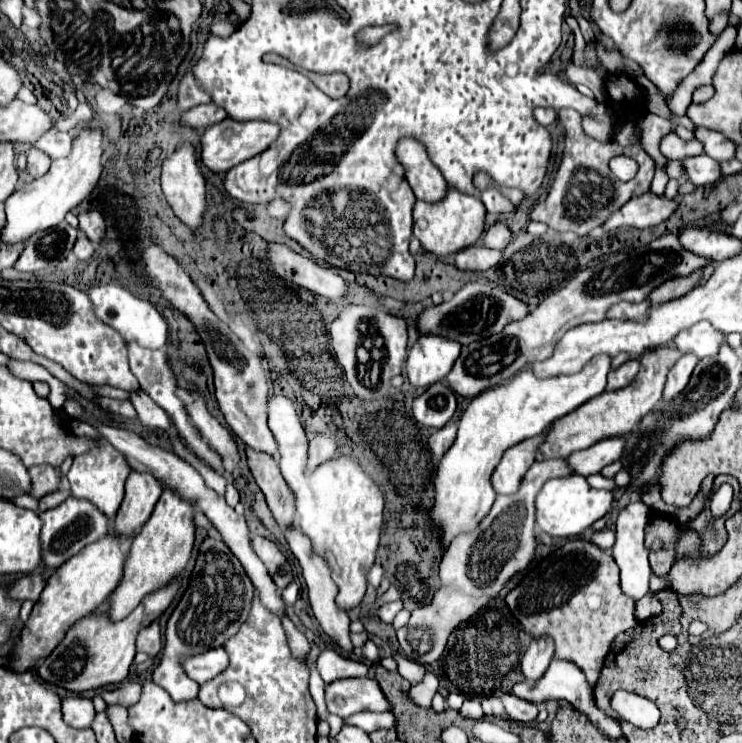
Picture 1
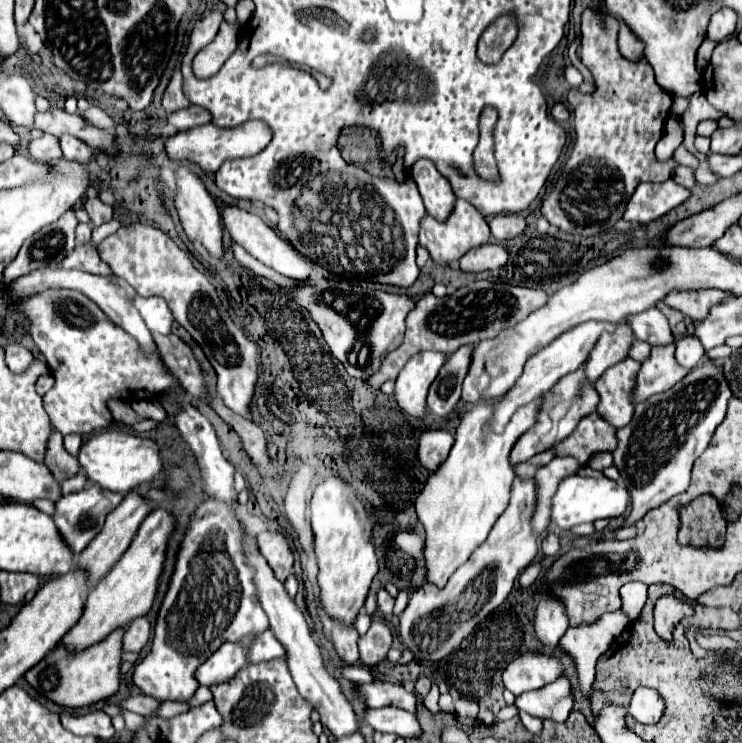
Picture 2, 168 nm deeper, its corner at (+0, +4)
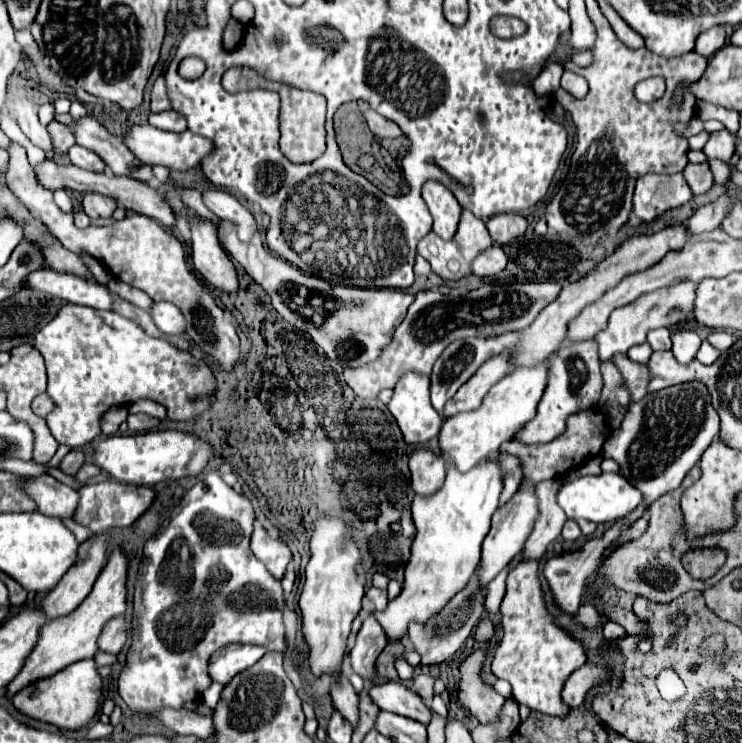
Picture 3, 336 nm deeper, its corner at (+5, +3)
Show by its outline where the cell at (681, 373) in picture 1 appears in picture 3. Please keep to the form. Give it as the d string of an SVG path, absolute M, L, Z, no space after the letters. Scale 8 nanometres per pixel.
M674 331L672 333L672 353L678 363L690 363L700 349L702 339L694 331Z

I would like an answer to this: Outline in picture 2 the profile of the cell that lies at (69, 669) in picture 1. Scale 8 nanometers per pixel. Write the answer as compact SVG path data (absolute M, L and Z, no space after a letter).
M125 628L115 630L99 644L95 644L83 652L77 652L77 654L69 654L63 650L63 646L57 646L55 650L49 652L49 656L41 658L41 662L35 664L25 674L25 680L29 682L31 688L35 688L47 700L55 702L57 706L71 708L71 710L85 708L85 706L91 706L91 704L111 698L119 688L121 630L125 630Z

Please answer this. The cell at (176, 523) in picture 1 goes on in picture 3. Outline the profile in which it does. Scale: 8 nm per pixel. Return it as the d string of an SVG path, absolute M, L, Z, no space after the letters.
M118 545L118 547L114 547L106 567L102 569L100 577L96 579L92 593L70 615L52 619L44 625L44 629L40 631L40 641L34 647L32 655L26 657L22 671L8 685L8 697L12 697L16 691L20 691L22 687L26 687L28 683L32 683L40 677L50 677L56 671L60 671L76 661L94 657L98 651L96 643L98 643L100 631L104 629L104 623L108 623L108 619L114 619L114 617L120 617L126 613L126 595L128 595L126 579L128 579L128 555Z

